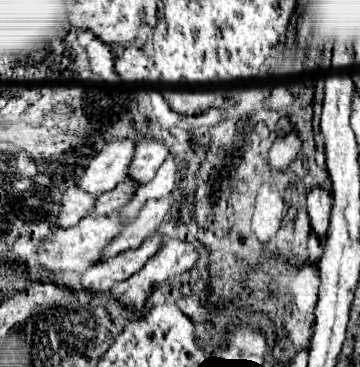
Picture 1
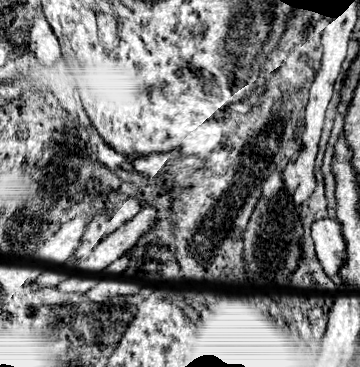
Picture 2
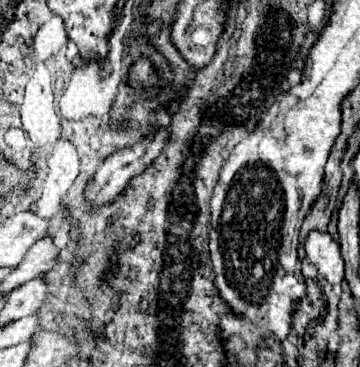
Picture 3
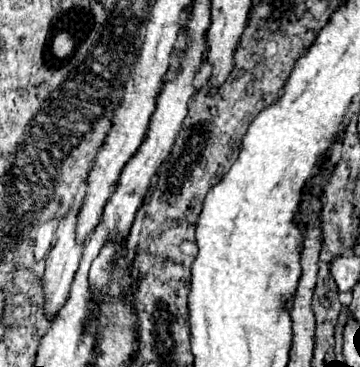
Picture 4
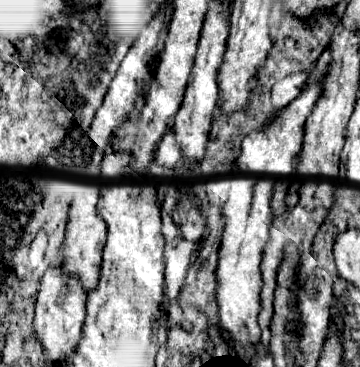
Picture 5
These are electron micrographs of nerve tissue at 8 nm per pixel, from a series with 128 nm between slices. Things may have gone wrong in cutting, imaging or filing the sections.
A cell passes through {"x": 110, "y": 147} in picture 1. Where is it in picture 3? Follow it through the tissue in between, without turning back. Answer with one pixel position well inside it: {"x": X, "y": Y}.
{"x": 19, "y": 235}

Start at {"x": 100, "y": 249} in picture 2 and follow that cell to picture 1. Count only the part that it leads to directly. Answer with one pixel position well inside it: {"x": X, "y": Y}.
{"x": 163, "y": 184}

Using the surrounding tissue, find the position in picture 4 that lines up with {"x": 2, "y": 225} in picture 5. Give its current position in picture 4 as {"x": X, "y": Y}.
{"x": 3, "y": 237}

